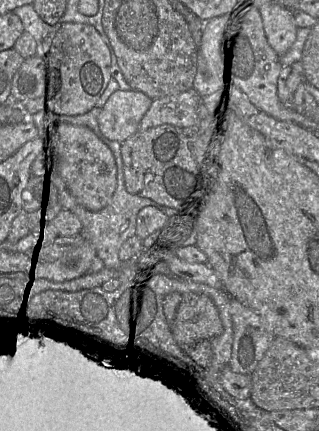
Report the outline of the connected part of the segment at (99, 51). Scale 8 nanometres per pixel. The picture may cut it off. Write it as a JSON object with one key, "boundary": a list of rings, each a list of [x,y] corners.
{"boundary":[[[68,22],[59,28],[59,31],[65,32],[55,37],[47,57],[48,79],[43,101],[46,114],[57,120],[68,121],[100,108],[97,104],[114,78],[111,67],[118,64],[112,49],[93,25]]]}

